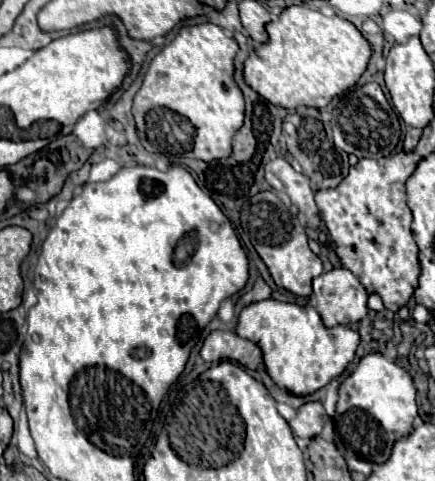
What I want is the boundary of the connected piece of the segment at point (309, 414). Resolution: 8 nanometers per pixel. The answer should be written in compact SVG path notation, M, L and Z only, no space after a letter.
M307 402L297 410L297 416L289 420L289 426L299 438L313 438L323 430L325 408L321 402Z

